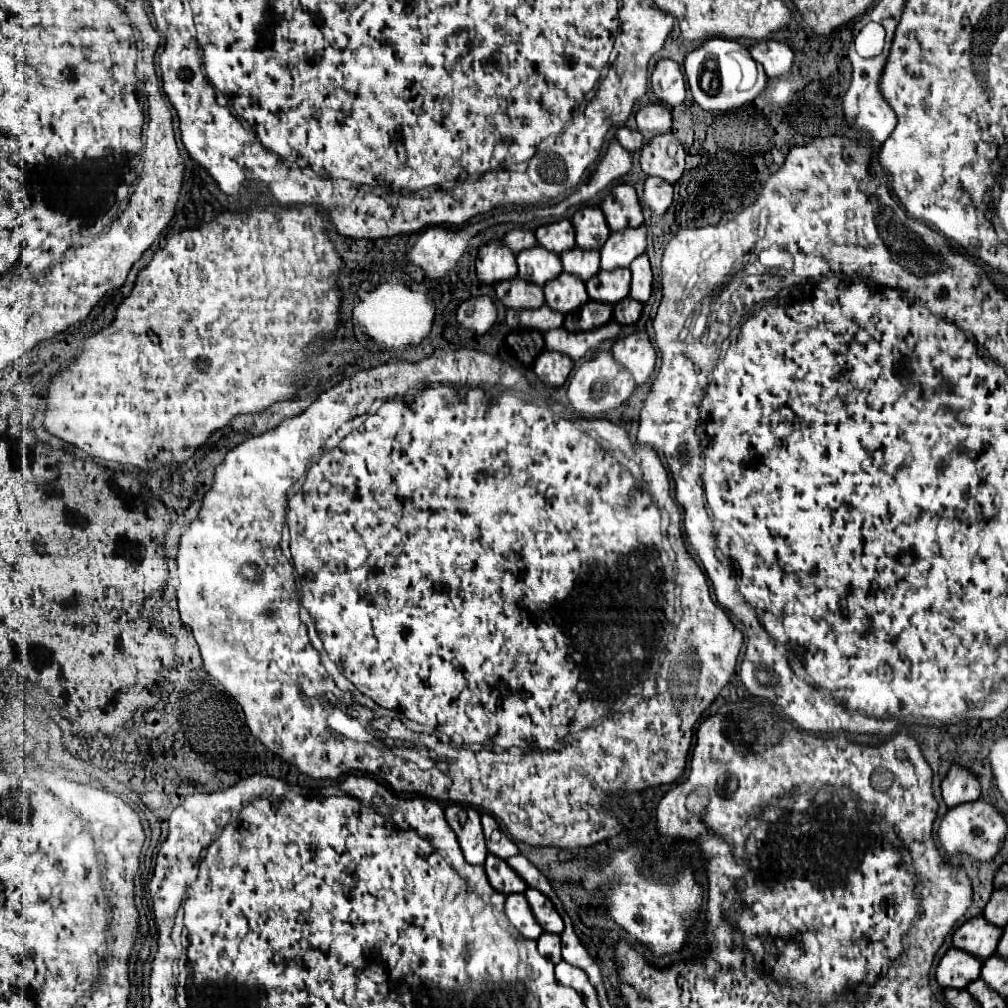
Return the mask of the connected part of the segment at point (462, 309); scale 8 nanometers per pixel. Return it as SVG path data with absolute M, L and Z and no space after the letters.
M477 296L477 298L465 300L457 308L457 324L461 328L473 332L475 336L487 334L487 330L495 324L495 318L497 318L495 304L487 296Z

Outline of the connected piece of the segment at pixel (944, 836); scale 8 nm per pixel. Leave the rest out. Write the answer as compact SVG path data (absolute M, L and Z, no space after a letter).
M983 800L961 804L961 808L959 806L949 808L949 812L943 816L939 830L937 830L939 846L949 858L965 856L973 862L993 860L995 854L1001 850L1005 834L1007 834L1007 824L1005 824L1003 816L991 804L987 804Z

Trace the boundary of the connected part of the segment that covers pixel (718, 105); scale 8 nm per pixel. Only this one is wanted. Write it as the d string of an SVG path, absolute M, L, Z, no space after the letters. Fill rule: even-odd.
M711 38L685 58L685 76L693 94L693 100L707 112L723 112L739 108L767 92L767 74L757 64L749 50L733 40Z

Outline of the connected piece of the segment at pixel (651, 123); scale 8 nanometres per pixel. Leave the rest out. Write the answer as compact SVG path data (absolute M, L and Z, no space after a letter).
M651 104L651 106L641 106L637 112L637 128L639 132L647 136L655 134L665 134L671 130L671 112L663 104Z

